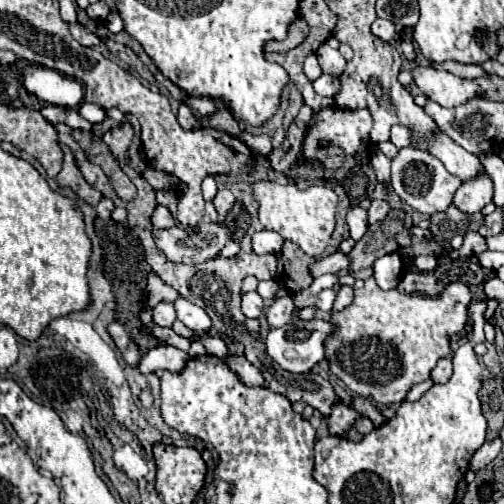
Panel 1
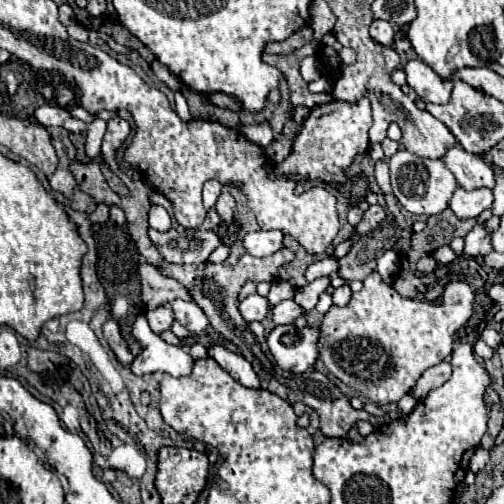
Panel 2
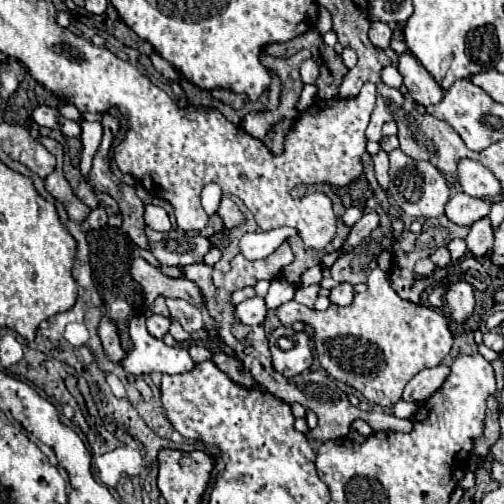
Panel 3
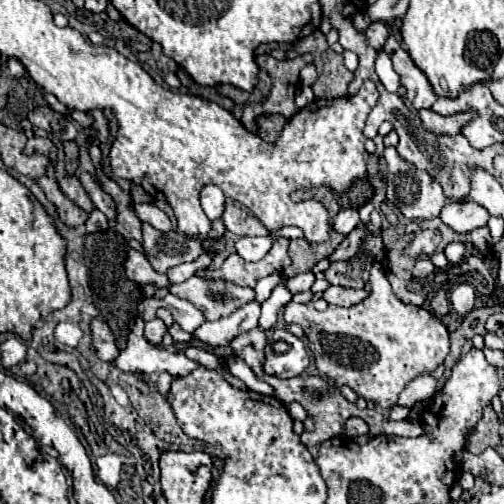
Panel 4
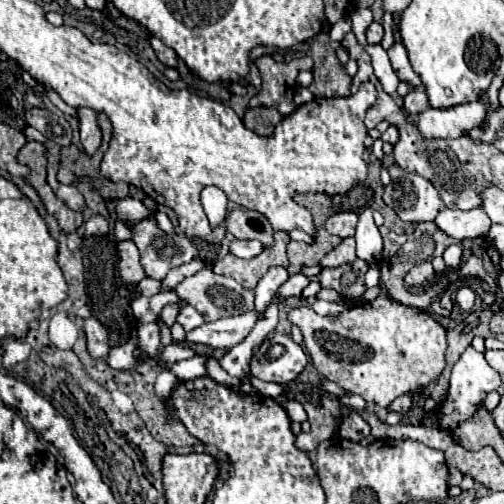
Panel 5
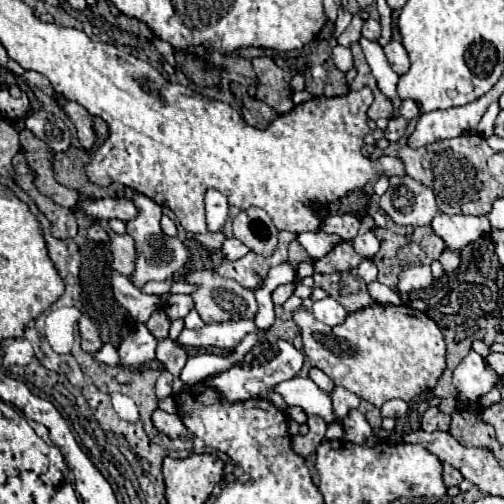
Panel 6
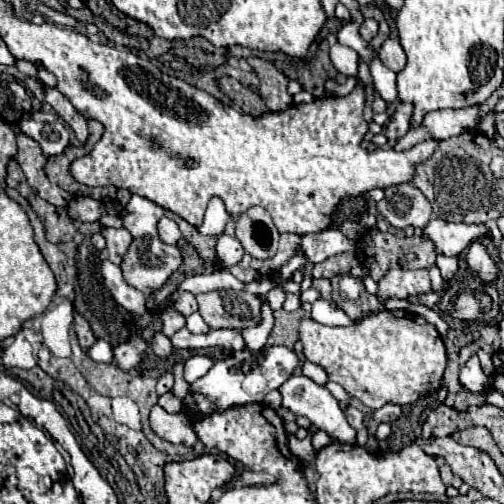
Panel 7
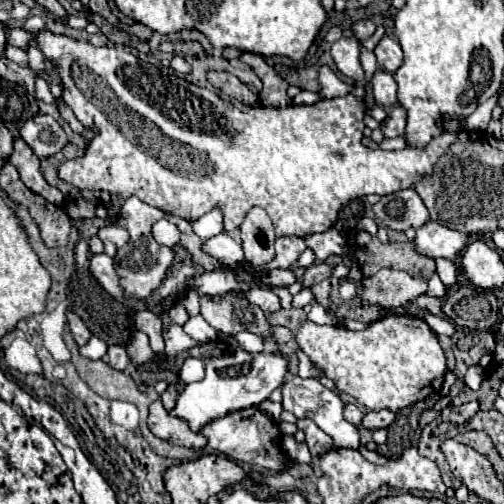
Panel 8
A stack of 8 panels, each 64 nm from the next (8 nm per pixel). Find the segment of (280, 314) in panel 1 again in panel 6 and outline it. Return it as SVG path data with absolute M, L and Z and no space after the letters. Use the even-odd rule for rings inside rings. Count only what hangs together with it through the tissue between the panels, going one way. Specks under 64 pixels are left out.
M372 304L348 314L340 326L318 322L310 310L300 308L294 312L294 322L300 326L310 364L376 408L392 398L410 402L424 390L432 390L446 368L446 344L438 324L410 306Z

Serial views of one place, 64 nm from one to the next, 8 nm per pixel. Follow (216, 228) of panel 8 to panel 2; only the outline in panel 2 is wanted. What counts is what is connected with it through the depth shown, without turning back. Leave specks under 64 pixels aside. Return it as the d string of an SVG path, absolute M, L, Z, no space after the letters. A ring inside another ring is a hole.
M208 180L208 182L204 184L202 200L204 200L204 208L206 208L206 210L214 208L214 204L216 204L220 192L222 192L222 184L220 184L220 182L216 182L216 180Z

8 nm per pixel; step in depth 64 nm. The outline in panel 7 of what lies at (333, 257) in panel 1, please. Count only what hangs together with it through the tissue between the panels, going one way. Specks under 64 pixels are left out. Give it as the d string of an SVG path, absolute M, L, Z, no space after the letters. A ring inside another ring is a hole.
M270 290L268 294L260 294L258 298L264 300L264 302L268 302L268 306L270 306L272 310L278 310L278 308L282 308L286 294L284 294L282 290Z

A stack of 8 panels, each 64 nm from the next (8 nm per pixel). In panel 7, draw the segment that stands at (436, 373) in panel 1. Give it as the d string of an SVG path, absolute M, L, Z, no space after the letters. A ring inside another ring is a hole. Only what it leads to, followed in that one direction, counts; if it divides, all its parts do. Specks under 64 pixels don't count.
M386 404L380 410L374 410L372 418L376 422L388 422L388 424L392 424L400 416L400 412L402 412L402 408L398 404Z

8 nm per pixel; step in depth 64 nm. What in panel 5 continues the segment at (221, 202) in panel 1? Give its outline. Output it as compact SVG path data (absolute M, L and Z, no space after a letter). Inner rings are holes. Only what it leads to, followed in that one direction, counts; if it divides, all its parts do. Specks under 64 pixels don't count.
M236 208L226 218L226 228L240 240L260 240L264 248L270 248L274 242L274 230L264 214L256 210Z

